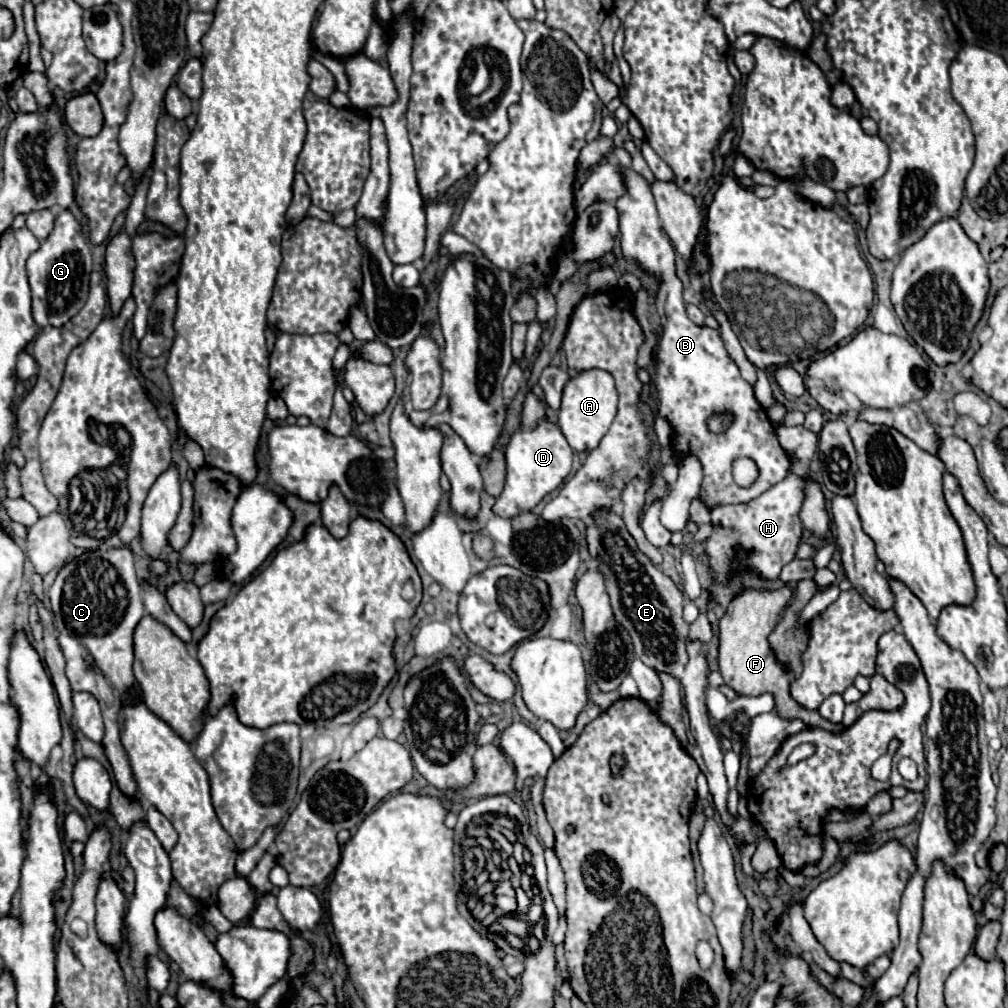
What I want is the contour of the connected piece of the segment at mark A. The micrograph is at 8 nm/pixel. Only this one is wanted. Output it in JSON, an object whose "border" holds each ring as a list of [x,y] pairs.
{"border":[[[588,369],[572,377],[564,387],[562,405],[558,411],[558,425],[568,445],[574,451],[592,451],[600,443],[600,437],[604,437],[604,433],[608,431],[610,423],[614,421],[616,403],[618,403],[618,393],[614,387],[614,379],[608,371]]]}

